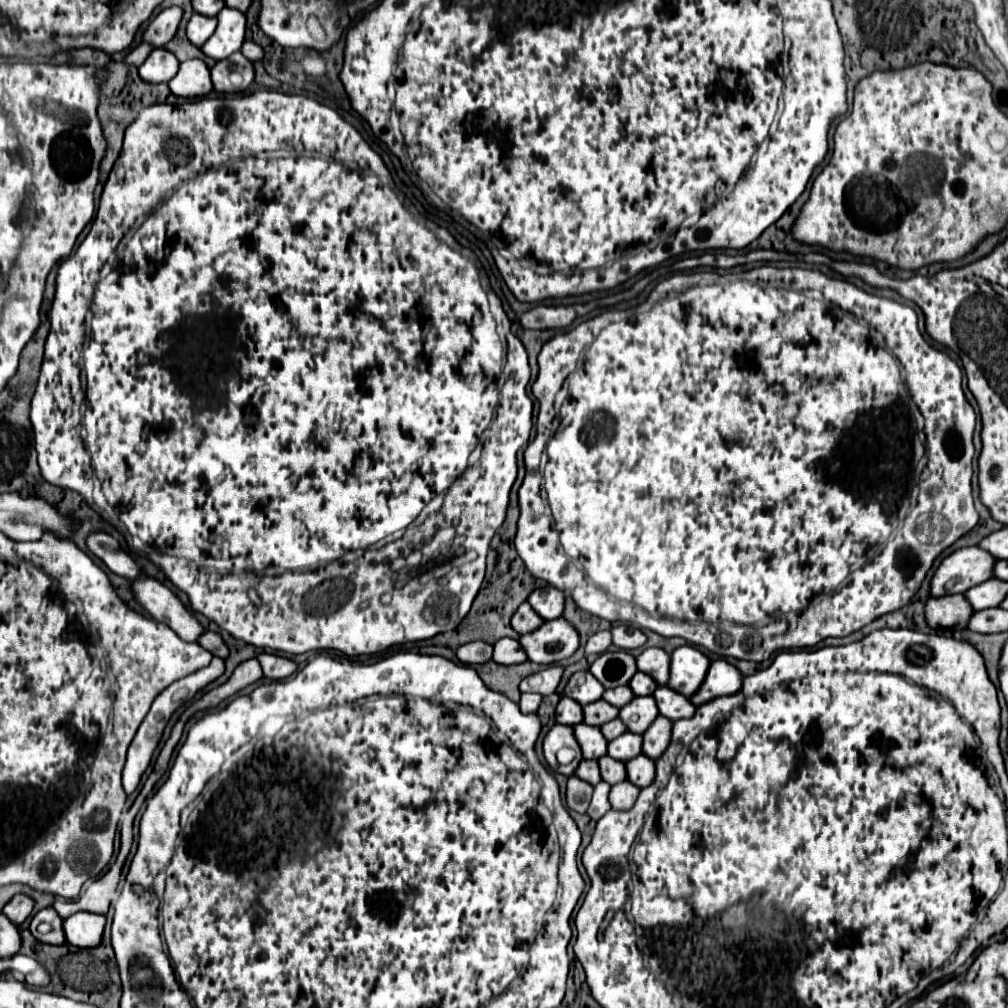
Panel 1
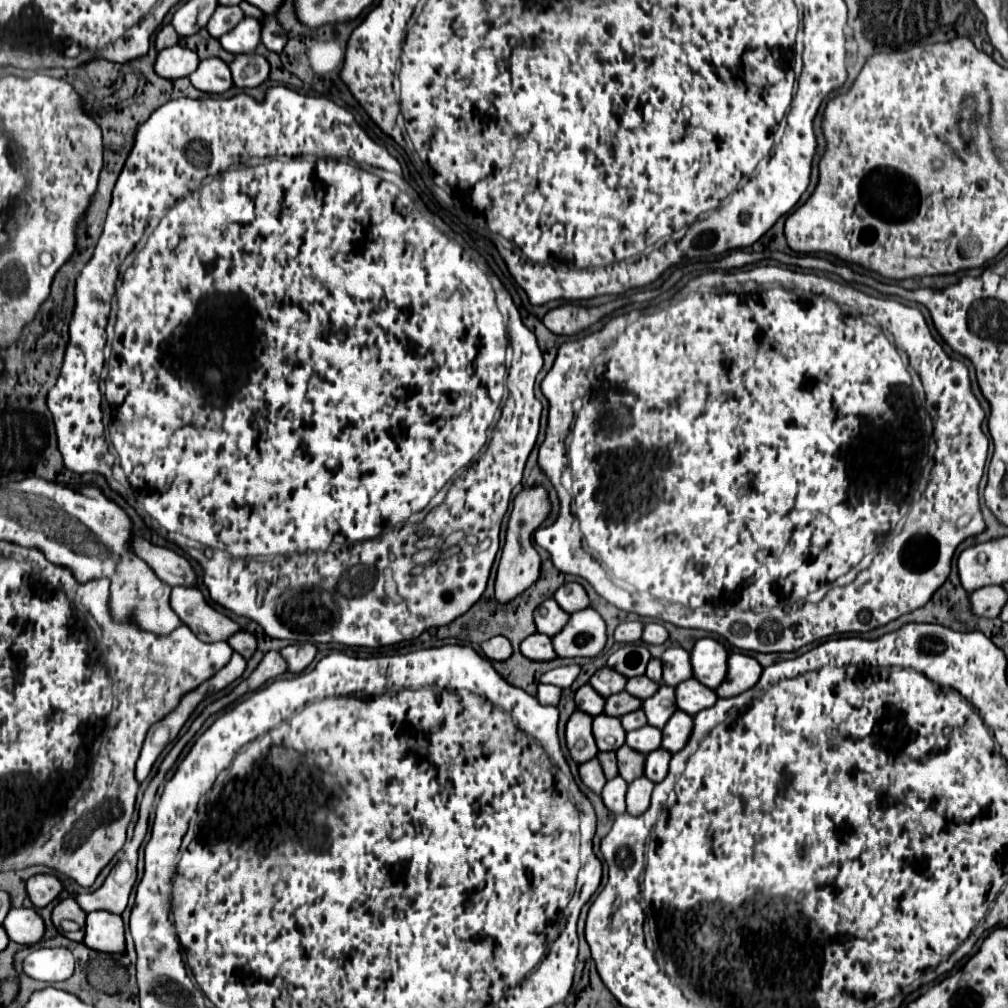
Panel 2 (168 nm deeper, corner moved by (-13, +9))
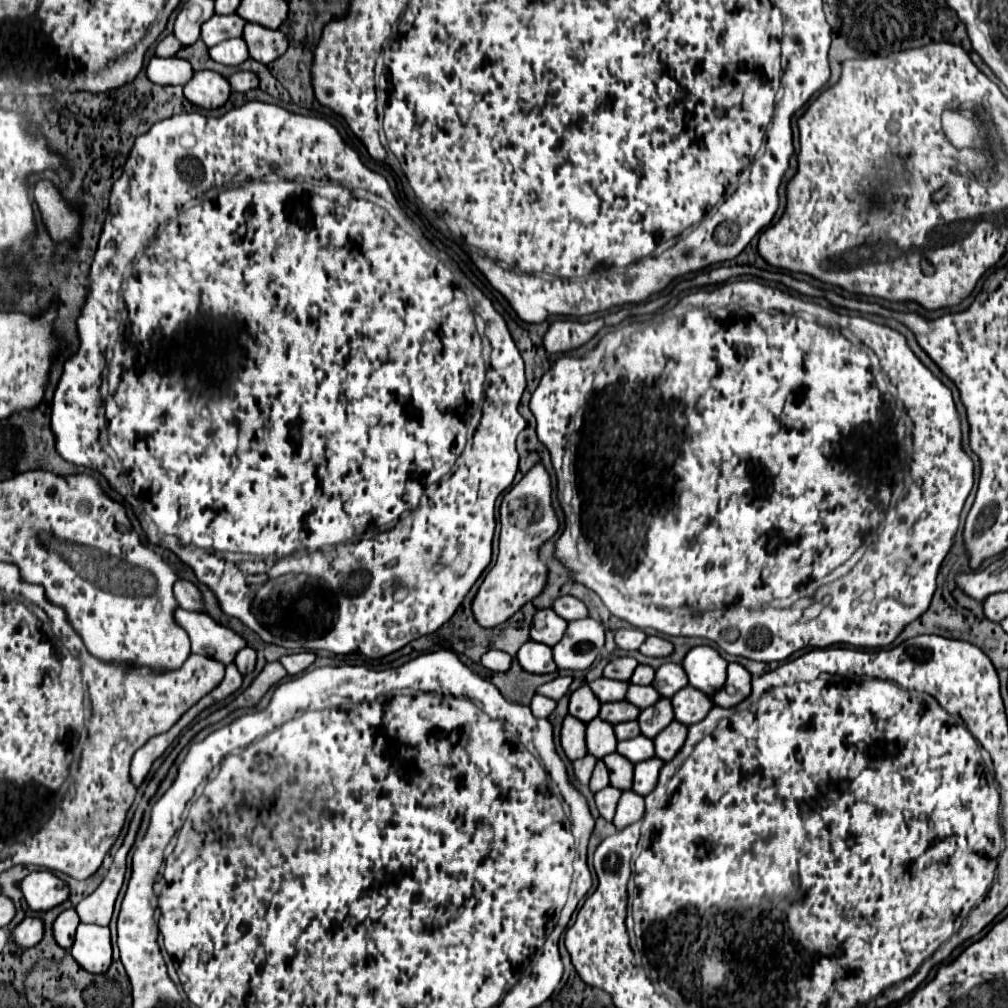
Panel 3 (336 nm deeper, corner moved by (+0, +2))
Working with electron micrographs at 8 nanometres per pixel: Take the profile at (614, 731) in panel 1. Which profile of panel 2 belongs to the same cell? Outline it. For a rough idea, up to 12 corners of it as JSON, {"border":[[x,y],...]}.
{"border":[[642,709],[620,717],[626,731],[648,723]]}

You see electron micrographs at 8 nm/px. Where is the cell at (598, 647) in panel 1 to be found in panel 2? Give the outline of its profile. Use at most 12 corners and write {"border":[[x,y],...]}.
{"border":[[642,621],[620,623],[614,631],[618,643],[642,639]]}

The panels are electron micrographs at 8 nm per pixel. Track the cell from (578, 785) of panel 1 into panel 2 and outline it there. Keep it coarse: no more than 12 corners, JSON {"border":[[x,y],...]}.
{"border":[[598,757],[580,765],[580,779],[602,793],[606,783]]}

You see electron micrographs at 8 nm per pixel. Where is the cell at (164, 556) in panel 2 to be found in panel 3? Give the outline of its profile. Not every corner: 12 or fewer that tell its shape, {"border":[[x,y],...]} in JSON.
{"border":[[177,580],[175,600],[185,610],[203,612],[197,586],[189,580]]}

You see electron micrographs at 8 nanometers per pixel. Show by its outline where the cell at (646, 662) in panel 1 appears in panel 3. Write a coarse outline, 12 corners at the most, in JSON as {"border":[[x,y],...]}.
{"border":[[675,662],[657,668],[653,688],[671,698],[687,686],[685,670]]}

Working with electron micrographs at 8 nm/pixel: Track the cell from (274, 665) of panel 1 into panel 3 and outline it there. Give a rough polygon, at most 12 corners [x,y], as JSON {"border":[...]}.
{"border":[[313,652],[281,656],[287,674],[299,674],[315,660]]}

